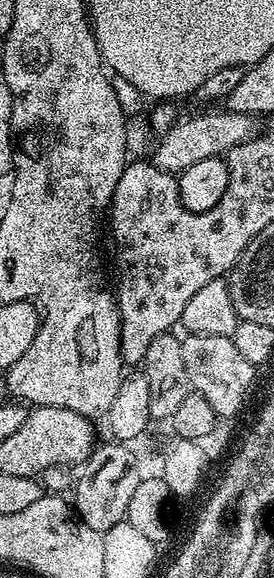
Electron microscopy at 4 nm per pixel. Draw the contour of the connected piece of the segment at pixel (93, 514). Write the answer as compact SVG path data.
M124 442L111 443L93 447L82 465L84 473L76 480L74 511L81 524L101 534L109 532L116 524L125 523L130 497L134 490L138 490L138 482L142 478L142 472L136 465L136 456L128 449L131 447Z

